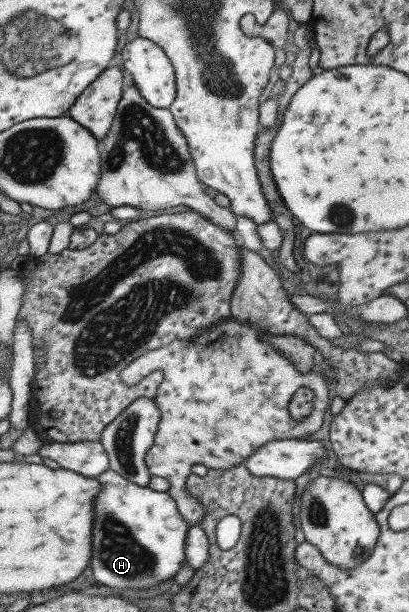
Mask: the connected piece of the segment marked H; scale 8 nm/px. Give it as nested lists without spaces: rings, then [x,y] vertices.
[[[113,469],[98,476],[97,480],[103,486],[95,500],[96,526],[92,558],[92,572],[98,583],[112,588],[144,590],[176,578],[182,564],[187,562],[186,539],[191,526],[177,507],[173,495],[169,492],[156,492],[149,486],[140,486]]]

